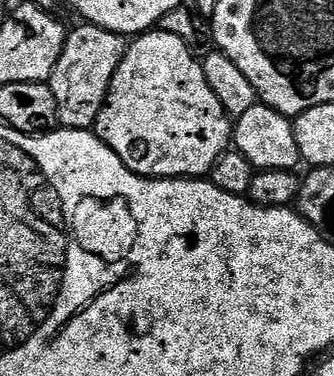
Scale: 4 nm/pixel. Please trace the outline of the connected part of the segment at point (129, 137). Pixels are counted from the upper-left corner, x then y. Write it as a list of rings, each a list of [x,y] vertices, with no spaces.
[[[154,28],[138,34],[128,43],[123,60],[115,72],[97,117],[95,133],[107,143],[111,152],[123,160],[131,172],[144,178],[195,178],[204,179],[213,165],[230,149],[234,123],[229,113],[219,104],[219,96],[211,92],[198,55],[171,32]]]

